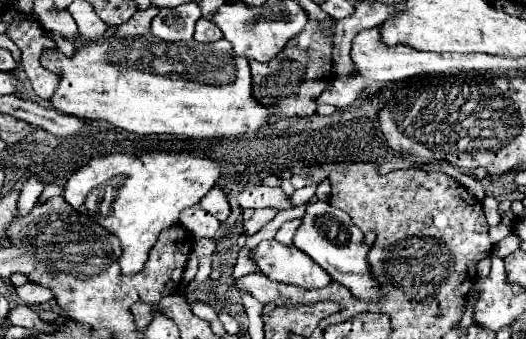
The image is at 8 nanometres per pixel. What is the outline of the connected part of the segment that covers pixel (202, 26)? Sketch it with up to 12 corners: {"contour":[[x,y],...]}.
{"contour":[[199,19],[195,41],[211,43],[223,37],[221,29]]}

